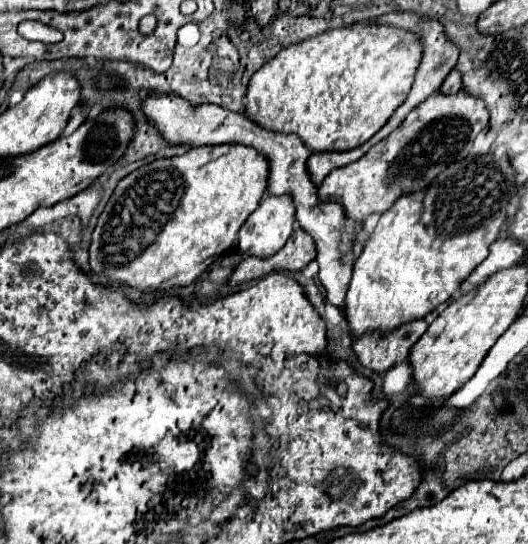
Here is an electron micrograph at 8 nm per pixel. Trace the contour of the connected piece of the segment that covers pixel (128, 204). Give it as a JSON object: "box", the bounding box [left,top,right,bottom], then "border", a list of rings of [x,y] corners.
{"box":[89,144,267,290],"border":[[[243,144],[197,146],[185,154],[159,158],[137,168],[117,184],[97,220],[89,246],[93,272],[119,282],[141,282],[153,290],[191,284],[211,262],[235,246],[239,228],[267,192],[267,176],[267,158]]]}

